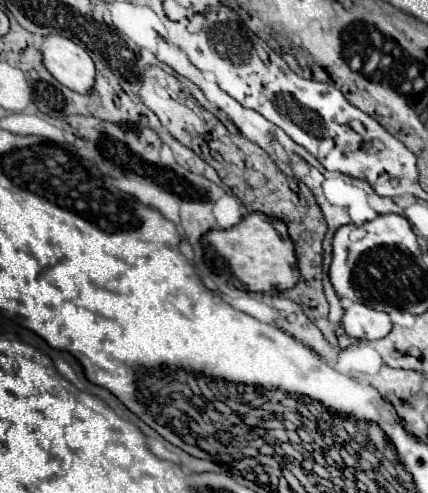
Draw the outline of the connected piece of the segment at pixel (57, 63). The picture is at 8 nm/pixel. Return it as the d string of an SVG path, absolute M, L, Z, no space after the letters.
M61 34L47 36L43 40L43 64L63 86L79 94L93 92L95 64L73 40Z

